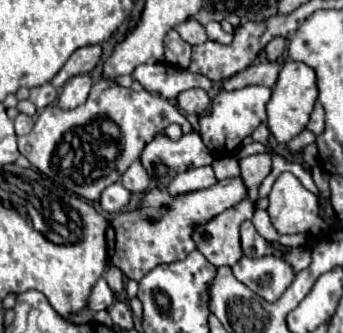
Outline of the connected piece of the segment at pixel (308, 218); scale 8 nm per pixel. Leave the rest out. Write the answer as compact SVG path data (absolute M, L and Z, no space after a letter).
M282 173L270 195L268 215L272 225L280 233L310 233L314 229L324 231L326 223L320 217L318 197L310 193L292 173Z

